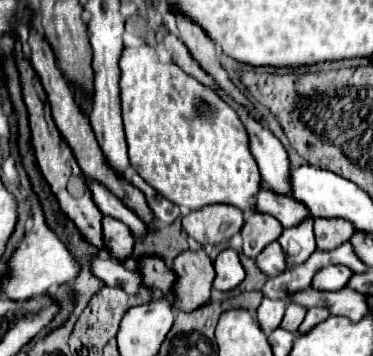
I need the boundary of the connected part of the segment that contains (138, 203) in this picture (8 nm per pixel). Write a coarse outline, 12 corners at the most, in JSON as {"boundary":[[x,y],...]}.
{"boundary":[[30,27],[30,63],[58,131],[82,173],[104,183],[144,223],[144,195],[114,175],[88,117],[58,69],[42,31]]}

